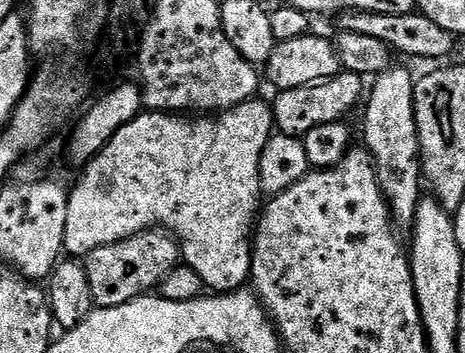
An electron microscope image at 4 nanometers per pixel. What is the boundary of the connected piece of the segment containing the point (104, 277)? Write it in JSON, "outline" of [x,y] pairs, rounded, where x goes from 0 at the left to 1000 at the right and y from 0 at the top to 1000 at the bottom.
{"outline":[[[316,646],[262,686],[219,697],[178,728],[185,788],[194,796],[198,858],[206,873],[243,873],[342,819],[344,805],[389,745],[387,694],[368,657]]]}

